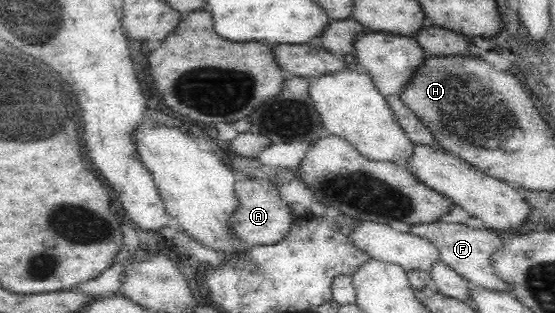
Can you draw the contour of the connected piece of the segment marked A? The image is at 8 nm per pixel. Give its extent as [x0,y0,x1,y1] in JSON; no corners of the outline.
[228,176,297,247]

